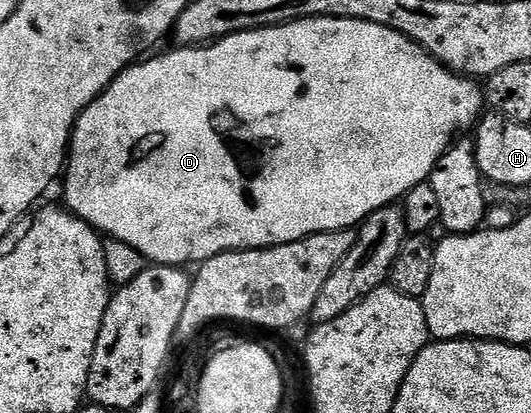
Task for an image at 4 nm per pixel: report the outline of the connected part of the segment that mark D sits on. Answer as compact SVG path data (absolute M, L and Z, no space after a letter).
M305 17L286 25L268 25L266 29L227 35L211 45L173 47L162 57L152 57L124 69L79 115L63 170L63 205L106 238L135 247L146 262L154 265L196 266L235 249L266 249L316 233L360 226L375 211L390 208L404 199L411 187L426 184L455 138L464 134L461 133L464 129L472 130L483 113L483 89L476 80L446 69L407 35L363 19Z

